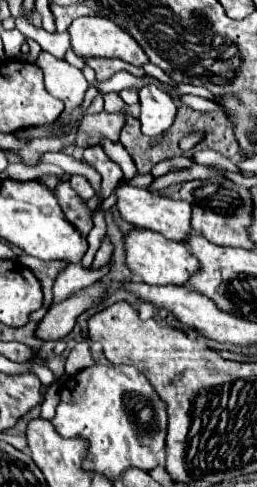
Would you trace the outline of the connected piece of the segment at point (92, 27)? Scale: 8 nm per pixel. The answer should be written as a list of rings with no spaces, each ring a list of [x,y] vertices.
[[[103,16],[77,18],[69,26],[71,46],[77,56],[101,56],[101,58],[119,58],[133,66],[143,66],[149,62],[141,46],[115,22]]]

